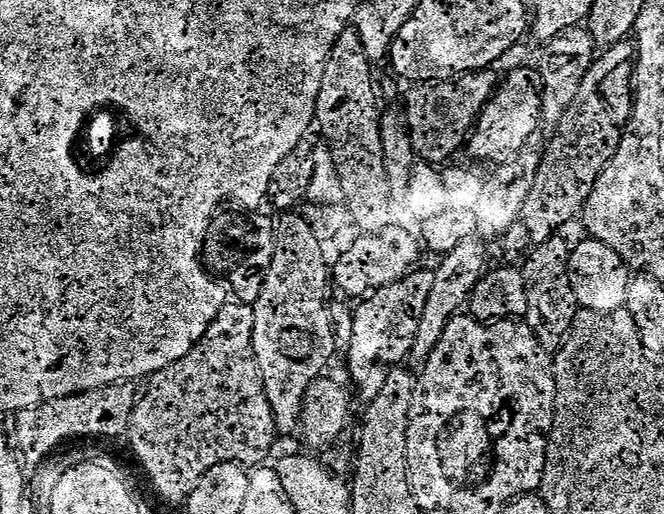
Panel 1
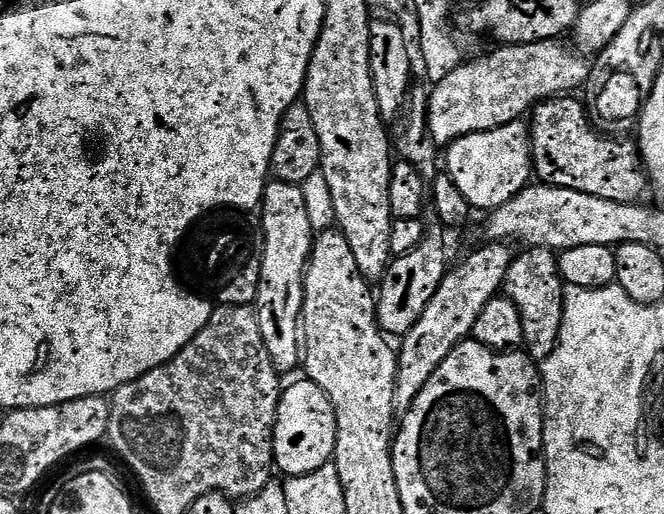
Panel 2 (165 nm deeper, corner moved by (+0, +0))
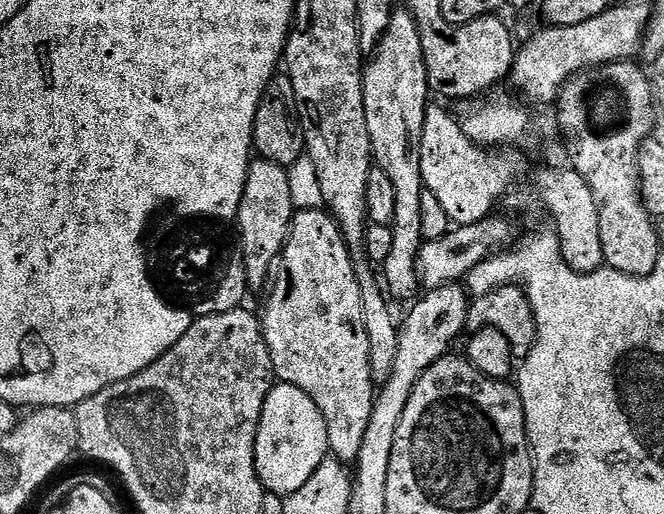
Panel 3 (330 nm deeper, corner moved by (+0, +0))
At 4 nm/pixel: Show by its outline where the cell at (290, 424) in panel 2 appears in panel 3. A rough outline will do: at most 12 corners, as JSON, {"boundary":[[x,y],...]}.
{"boundary":[[273,383],[256,435],[265,493],[293,496],[329,452],[310,394]]}

